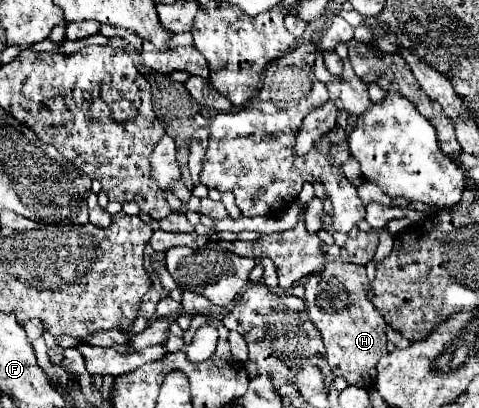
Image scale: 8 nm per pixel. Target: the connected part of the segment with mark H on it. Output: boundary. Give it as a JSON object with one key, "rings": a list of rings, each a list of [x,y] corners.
{"rings":[[[328,261],[320,273],[308,277],[304,289],[310,321],[322,333],[326,359],[334,375],[344,377],[348,385],[362,389],[374,387],[376,363],[386,353],[386,321],[368,299],[370,283],[366,269],[350,261]]]}

